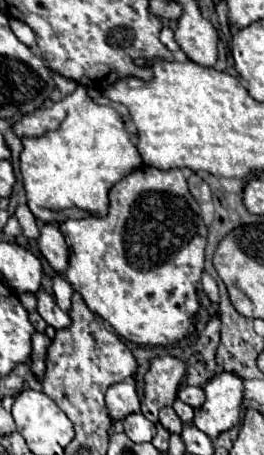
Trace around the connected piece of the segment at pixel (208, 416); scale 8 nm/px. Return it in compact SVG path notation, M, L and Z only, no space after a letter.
M219 373L205 385L205 403L195 409L193 425L209 437L217 437L239 423L243 381L235 373Z

